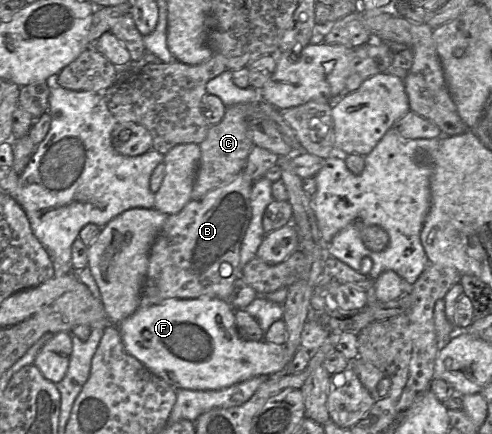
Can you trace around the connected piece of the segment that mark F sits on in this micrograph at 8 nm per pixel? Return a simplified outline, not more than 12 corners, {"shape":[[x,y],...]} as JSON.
{"shape":[[167,299],[118,326],[175,389],[279,375],[285,345],[242,339],[229,301]]}

